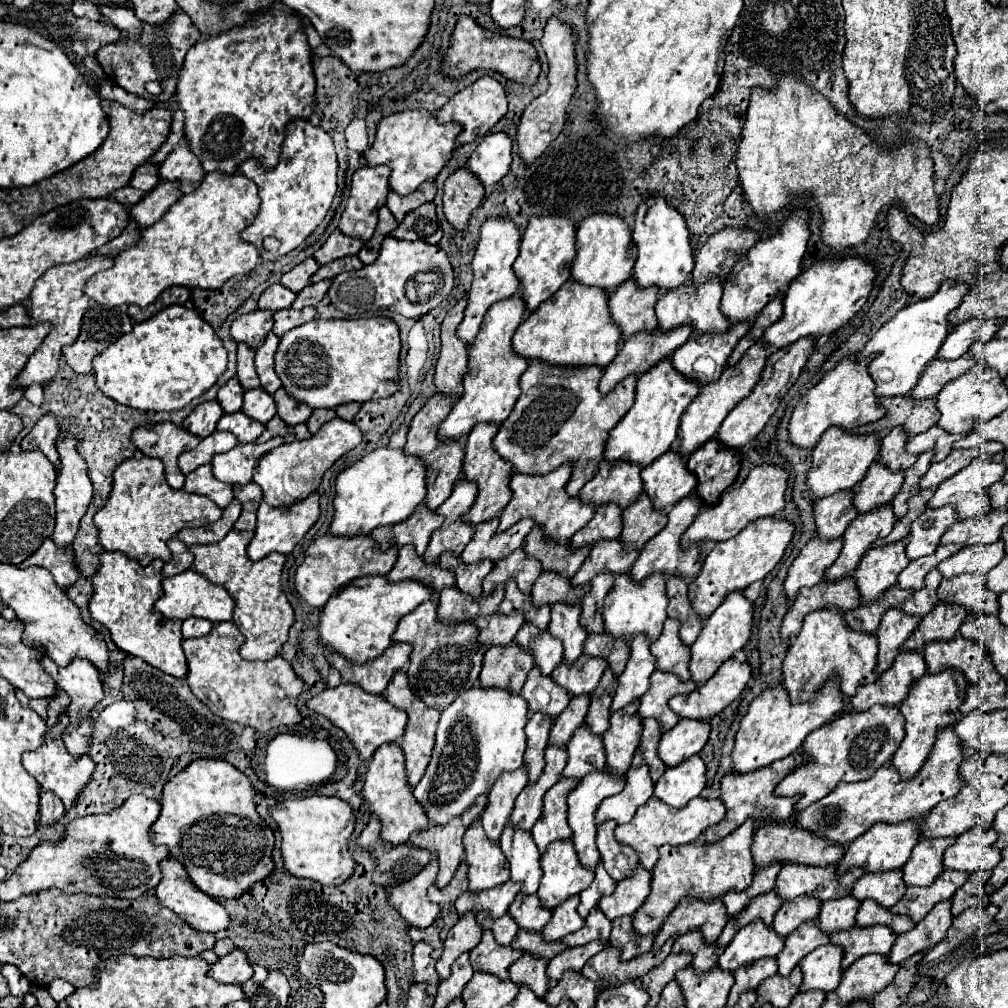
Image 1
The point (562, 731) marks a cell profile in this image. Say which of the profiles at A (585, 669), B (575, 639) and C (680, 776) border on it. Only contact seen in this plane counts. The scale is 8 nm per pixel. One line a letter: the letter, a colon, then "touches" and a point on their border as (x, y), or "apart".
A: touches (581, 696)
B: apart
C: apart

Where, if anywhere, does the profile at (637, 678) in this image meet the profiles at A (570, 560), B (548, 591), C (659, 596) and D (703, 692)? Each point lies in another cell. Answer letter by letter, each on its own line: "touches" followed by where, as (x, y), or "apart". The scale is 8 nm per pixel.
A: apart
B: apart
C: touches (640, 637)
D: apart

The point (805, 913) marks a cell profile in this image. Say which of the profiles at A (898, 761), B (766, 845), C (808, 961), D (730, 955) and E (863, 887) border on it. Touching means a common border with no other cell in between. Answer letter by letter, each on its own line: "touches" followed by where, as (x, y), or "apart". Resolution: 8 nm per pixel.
A: apart
B: apart
C: apart
D: touches (777, 933)
E: apart

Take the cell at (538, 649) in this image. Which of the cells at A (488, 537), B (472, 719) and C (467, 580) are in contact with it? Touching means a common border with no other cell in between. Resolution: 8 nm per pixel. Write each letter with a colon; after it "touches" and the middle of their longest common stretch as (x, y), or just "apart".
A: apart
B: apart
C: apart

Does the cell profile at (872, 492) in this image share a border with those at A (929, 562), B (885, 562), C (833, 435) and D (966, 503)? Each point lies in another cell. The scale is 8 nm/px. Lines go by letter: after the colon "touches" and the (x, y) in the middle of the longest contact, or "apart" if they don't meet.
A: apart
B: apart
C: touches (864, 475)
D: apart

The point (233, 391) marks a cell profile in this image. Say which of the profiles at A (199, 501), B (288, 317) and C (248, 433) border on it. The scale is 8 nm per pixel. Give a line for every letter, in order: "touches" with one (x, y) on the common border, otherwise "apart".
A: apart
B: apart
C: touches (232, 412)

